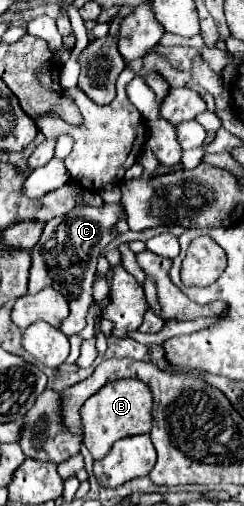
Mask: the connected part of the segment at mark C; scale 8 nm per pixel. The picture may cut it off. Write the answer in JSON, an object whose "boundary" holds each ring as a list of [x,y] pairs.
{"boundary":[[[103,204],[99,208],[83,206],[73,208],[69,214],[53,218],[47,222],[39,242],[31,250],[31,276],[29,276],[29,294],[37,294],[45,286],[59,290],[69,302],[69,318],[61,324],[63,334],[77,334],[87,324],[87,312],[93,302],[91,284],[97,270],[97,258],[105,246],[117,236],[115,222],[119,220],[121,204]]]}

